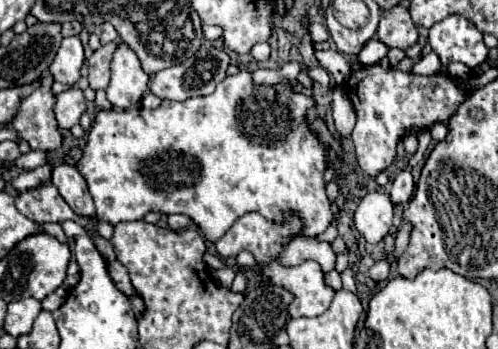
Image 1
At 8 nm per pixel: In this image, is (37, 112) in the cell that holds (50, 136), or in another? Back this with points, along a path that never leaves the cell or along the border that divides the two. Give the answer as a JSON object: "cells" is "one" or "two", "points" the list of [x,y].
{"cells":"one","points":[[45,126]]}

